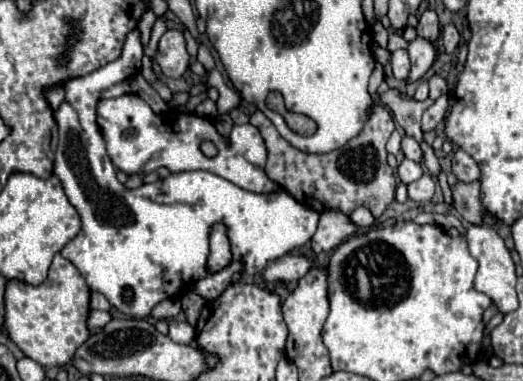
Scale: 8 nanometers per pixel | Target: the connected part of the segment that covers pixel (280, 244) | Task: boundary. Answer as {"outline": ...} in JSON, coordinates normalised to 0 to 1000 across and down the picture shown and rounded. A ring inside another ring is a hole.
{"outline":[[[258,76],[243,92],[228,160],[163,202],[132,207],[120,223],[128,260],[105,291],[113,381],[101,454],[117,475],[132,533],[155,570],[155,606],[117,654],[117,669],[151,706],[178,764],[197,769],[216,806],[250,832],[281,832],[304,790],[346,774],[365,743],[396,722],[392,685],[407,585],[423,580],[434,591],[446,680],[461,680],[468,690],[468,717],[488,722],[503,717],[518,685],[591,638],[614,570],[610,554],[564,528],[549,501],[507,512],[480,507],[400,449],[327,454],[312,475],[273,486],[270,501],[247,501],[231,486],[182,318],[182,276],[197,234],[266,192],[270,150],[273,123],[266,81]],[[243,753],[254,769],[250,785],[235,780]]]}

